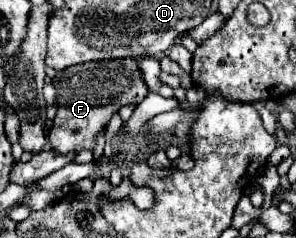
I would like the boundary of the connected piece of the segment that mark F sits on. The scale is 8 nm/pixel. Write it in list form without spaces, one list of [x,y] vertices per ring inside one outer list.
[[[115,58],[107,62],[85,62],[61,70],[53,78],[57,90],[57,116],[47,132],[49,144],[59,154],[95,150],[95,142],[105,124],[115,116],[125,104],[139,104],[149,88],[143,80],[137,58]]]

